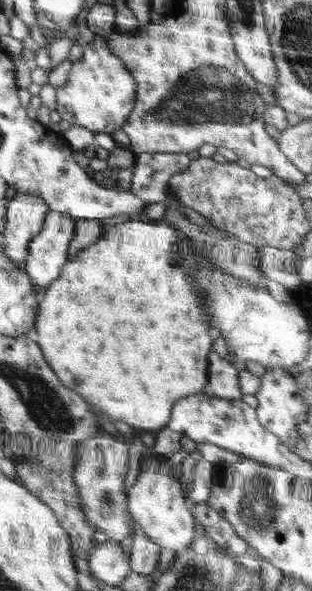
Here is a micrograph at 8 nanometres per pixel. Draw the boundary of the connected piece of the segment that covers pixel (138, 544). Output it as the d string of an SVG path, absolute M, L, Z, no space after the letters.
M138 531L131 542L129 566L137 574L150 575L158 566L161 547L145 533Z

